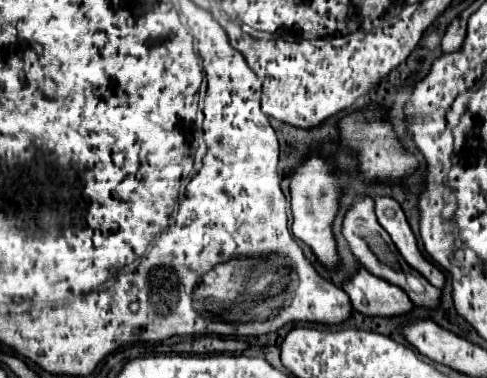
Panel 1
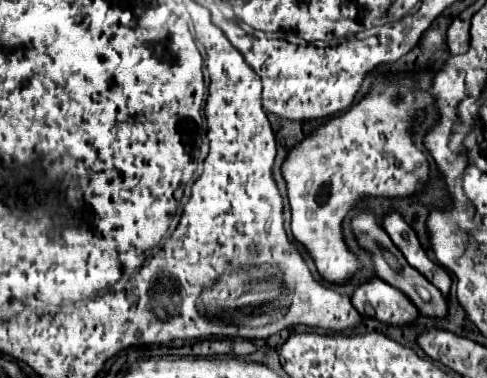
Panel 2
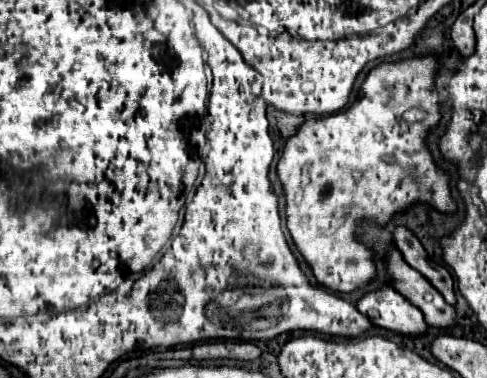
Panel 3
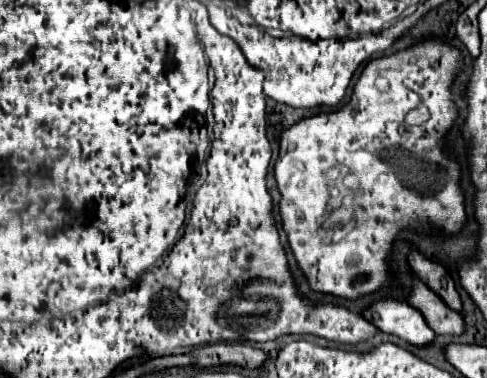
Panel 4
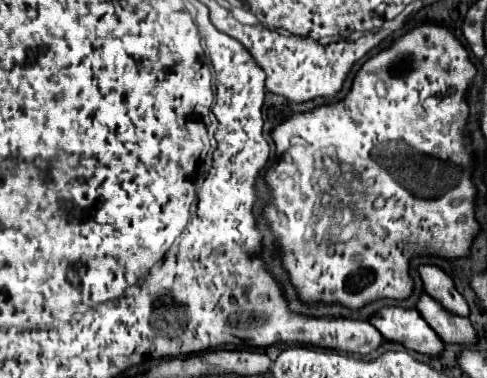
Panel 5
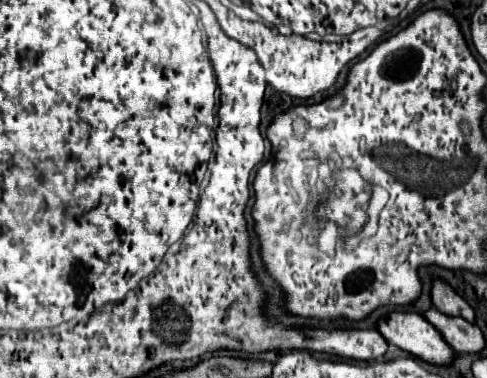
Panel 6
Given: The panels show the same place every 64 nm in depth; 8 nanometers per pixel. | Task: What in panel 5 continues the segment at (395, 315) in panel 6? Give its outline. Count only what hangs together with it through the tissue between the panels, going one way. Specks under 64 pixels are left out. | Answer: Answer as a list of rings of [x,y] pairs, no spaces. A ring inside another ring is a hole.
[[[384,306],[376,314],[380,320],[368,320],[380,330],[386,340],[400,342],[408,350],[422,354],[440,354],[444,344],[438,334],[426,324],[418,310],[408,310],[402,306]]]

